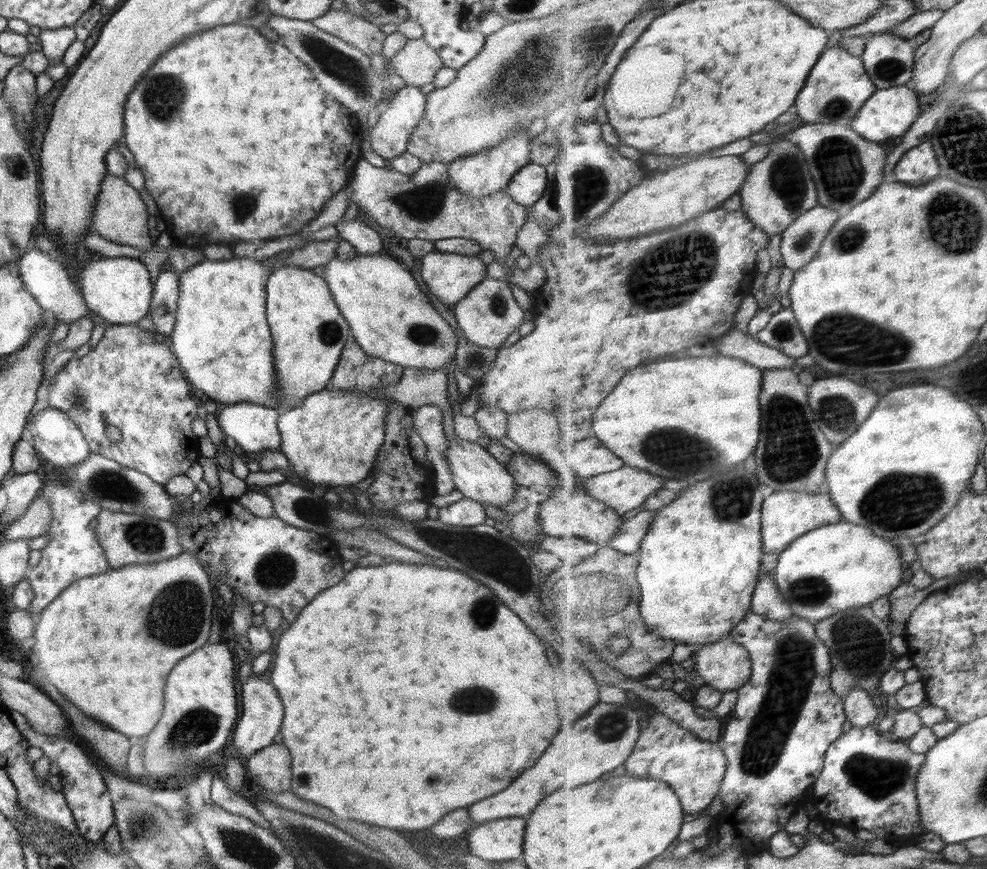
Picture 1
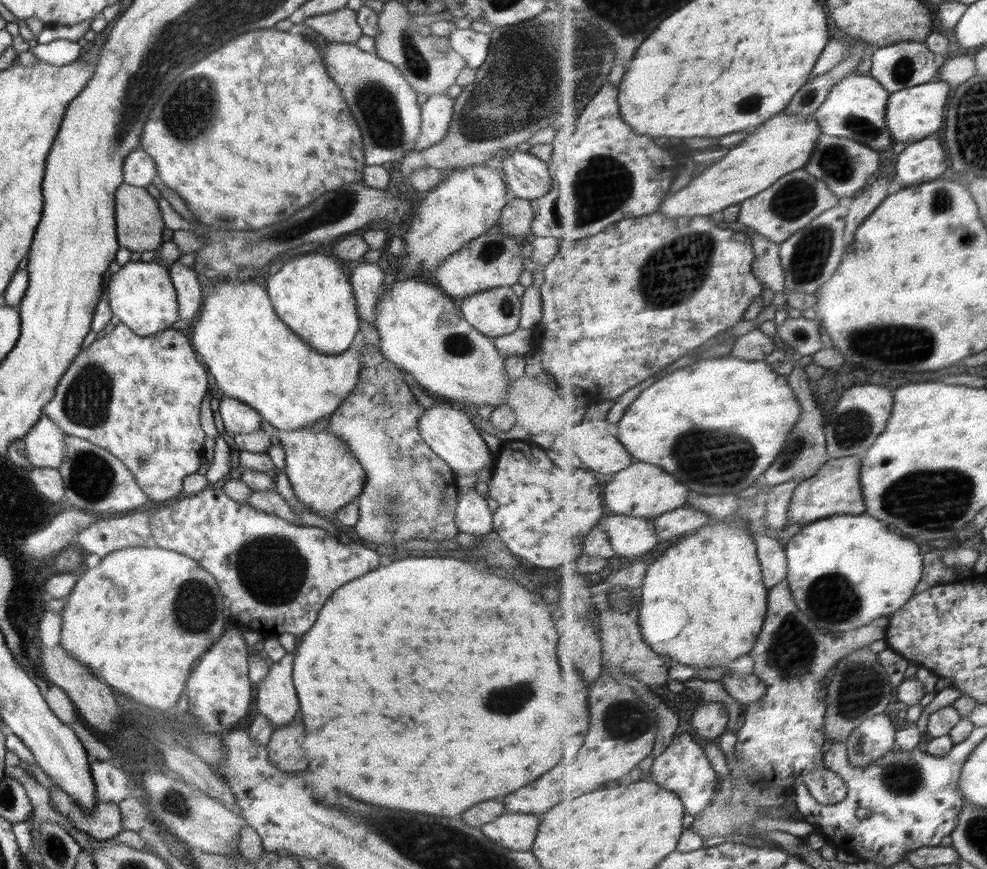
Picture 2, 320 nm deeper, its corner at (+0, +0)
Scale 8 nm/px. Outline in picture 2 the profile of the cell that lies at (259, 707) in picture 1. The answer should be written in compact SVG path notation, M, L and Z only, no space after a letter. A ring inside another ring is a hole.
M286 653L279 661L269 667L268 674L257 686L258 714L263 714L274 729L290 724L296 716L298 696L292 684L292 662L294 654Z

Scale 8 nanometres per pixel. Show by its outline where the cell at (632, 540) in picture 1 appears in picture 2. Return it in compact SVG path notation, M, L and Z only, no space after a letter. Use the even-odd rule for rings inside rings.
M687 504L657 517L653 522L659 530L661 540L665 541L703 528L711 522L711 514Z

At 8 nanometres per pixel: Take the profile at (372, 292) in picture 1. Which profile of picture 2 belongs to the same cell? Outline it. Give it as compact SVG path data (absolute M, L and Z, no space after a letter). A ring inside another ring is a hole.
M416 278L396 279L390 290L381 290L381 300L376 305L375 324L380 337L380 352L388 361L392 361L401 370L406 370L428 392L434 392L456 402L473 404L476 407L490 405L496 408L505 403L510 386L510 379L504 370L505 356L499 353L491 341L476 330L463 314L454 307L454 303L446 298L431 280Z

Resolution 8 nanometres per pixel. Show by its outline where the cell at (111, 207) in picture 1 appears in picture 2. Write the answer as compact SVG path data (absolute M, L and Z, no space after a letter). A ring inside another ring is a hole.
M126 183L120 184L115 192L115 223L120 247L131 252L154 251L161 247L164 222L156 199L145 189Z

